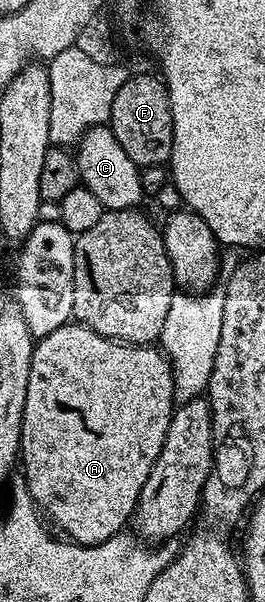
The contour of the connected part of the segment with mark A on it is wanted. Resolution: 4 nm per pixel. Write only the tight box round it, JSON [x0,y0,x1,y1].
[19,323,177,545]

